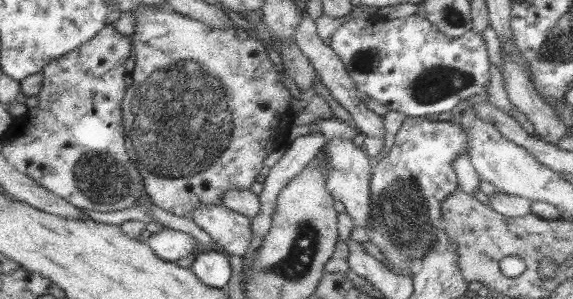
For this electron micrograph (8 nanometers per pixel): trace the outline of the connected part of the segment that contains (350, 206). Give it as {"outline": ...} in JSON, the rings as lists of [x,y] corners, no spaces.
{"outline":[[[333,138],[322,147],[322,151],[330,155],[328,171],[325,173],[325,187],[334,201],[343,203],[346,213],[354,224],[369,230],[369,220],[371,220],[371,165],[370,157],[355,146],[352,140]]]}

